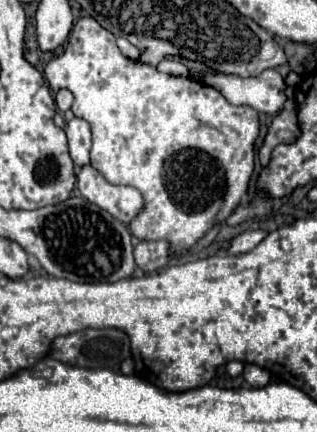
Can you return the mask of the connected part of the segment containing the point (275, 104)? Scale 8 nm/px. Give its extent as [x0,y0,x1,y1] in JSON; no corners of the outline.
[199,70,287,114]

